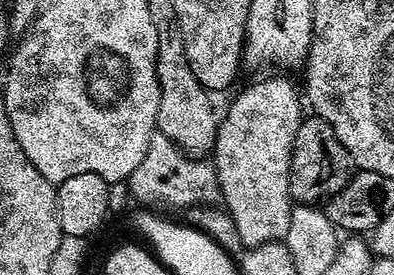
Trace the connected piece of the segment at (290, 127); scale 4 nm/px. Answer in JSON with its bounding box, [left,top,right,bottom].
[212,77,304,248]

